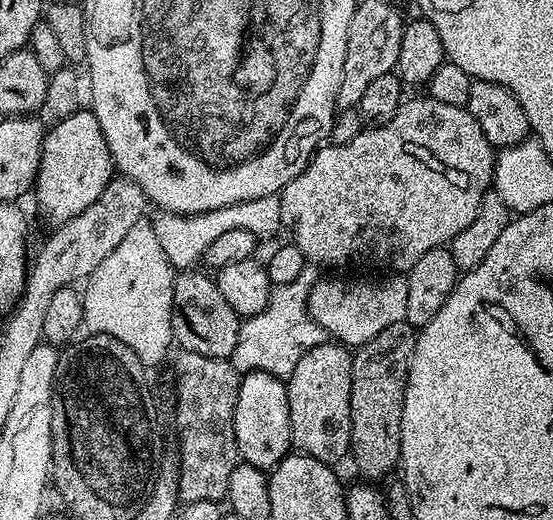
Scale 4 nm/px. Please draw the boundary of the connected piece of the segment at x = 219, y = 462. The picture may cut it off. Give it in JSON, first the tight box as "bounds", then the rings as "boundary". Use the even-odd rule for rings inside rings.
{"bounds":[177,352,241,503],"boundary":[[[187,352],[180,356],[177,361],[177,496],[185,503],[221,503],[229,495],[227,483],[231,479],[231,471],[235,471],[239,464],[233,416],[241,377],[228,360]]]}

